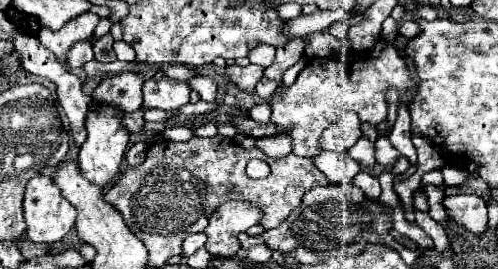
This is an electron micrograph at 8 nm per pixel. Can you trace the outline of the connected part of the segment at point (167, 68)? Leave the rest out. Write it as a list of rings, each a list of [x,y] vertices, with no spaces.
[[[165,64],[165,66],[157,66],[157,70],[161,70],[167,78],[175,78],[175,80],[187,80],[195,74],[195,70],[181,66],[181,64]]]

